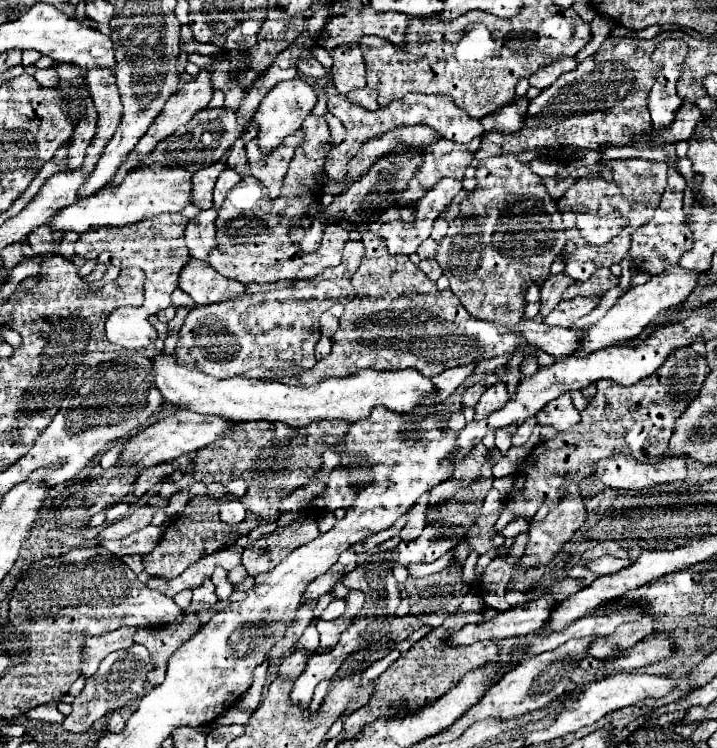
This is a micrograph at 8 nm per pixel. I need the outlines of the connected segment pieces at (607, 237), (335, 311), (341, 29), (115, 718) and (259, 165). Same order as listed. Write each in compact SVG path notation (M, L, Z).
M579 214L577 216L577 230L585 238L585 242L593 246L603 246L611 242L625 226L629 226L627 218L617 216L591 216L591 214Z
M335 304L333 308L329 308L327 312L321 314L321 334L323 334L323 336L333 338L333 334L337 332L341 314L343 314L343 306L341 306L341 304Z
M371 6L363 8L363 10L348 10L339 14L339 16L331 16L329 22L323 26L321 34L317 36L317 46L325 48L327 52L331 52L333 48L339 48L341 44L359 44L359 40L363 36L379 36L389 40L391 44L395 44L395 48L403 50L405 48L405 30L409 24L409 16L401 14L401 12L388 11L380 12L373 10Z
M131 704L131 706L125 706L123 710L115 710L113 714L109 714L109 716L107 716L107 728L109 728L109 732L121 732L121 728L125 728L125 720L127 720L135 710L137 710L137 706Z
M297 130L295 134L287 136L283 140L283 144L279 144L279 148L275 152L271 152L267 158L261 156L257 142L249 142L247 144L247 160L249 160L249 168L251 168L251 176L257 178L269 192L269 198L277 198L279 190L283 186L283 178L287 174L289 162L293 158L295 148L301 144L303 140L303 130Z

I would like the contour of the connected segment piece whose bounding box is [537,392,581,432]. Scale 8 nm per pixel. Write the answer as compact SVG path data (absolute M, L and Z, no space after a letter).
M565 392L557 400L553 400L553 404L543 408L537 414L537 420L541 426L553 426L555 430L563 432L575 426L581 420L581 416L579 416L579 410L573 406L571 396Z

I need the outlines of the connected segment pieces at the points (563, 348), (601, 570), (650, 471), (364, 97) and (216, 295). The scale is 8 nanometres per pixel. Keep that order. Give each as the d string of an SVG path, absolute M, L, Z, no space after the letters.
M521 320L515 330L523 336L523 340L555 358L567 358L577 354L577 344L581 344L581 332L573 328L547 326L537 320Z
M601 556L593 562L589 562L589 570L599 574L599 576L607 576L607 574L615 574L619 572L621 568L627 568L631 564L631 560L621 560L621 558L615 558L615 556Z
M615 454L595 466L595 474L609 488L651 490L661 484L681 484L687 480L685 458L665 458L655 464L641 464L629 456Z
M363 88L363 90L353 90L347 94L347 98L367 110L377 110L379 104L377 104L377 92L373 92L371 88Z
M193 258L187 262L185 272L179 274L179 288L187 292L197 306L215 304L245 292L245 286L241 282L229 280L213 270L207 262Z

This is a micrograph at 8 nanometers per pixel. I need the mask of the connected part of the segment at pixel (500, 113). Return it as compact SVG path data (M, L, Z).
M521 96L515 98L513 104L507 104L505 108L499 108L497 112L483 116L481 124L485 128L485 132L497 130L503 134L513 134L517 132L517 128L523 128L525 116L527 116L527 106L529 106L529 98Z

